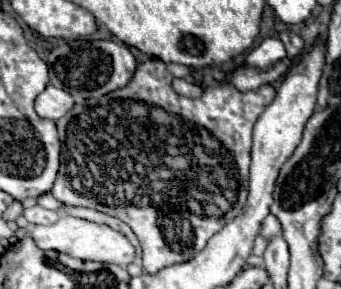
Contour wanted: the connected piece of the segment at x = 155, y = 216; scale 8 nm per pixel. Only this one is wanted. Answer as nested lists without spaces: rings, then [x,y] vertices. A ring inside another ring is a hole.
[[[151,59],[145,61],[137,67],[137,75],[133,77],[133,83],[129,83],[129,87],[117,89],[109,95],[103,95],[101,99],[97,99],[95,105],[85,105],[85,107],[75,107],[71,109],[65,117],[61,117],[57,121],[57,129],[59,129],[59,139],[61,139],[61,169],[57,175],[57,181],[51,189],[51,193],[63,201],[65,205],[79,205],[79,207],[89,207],[89,209],[97,209],[101,213],[113,215],[117,219],[121,219],[123,223],[127,223],[141,247],[143,247],[143,257],[141,257],[141,265],[147,273],[157,273],[161,267],[169,267],[173,263],[183,263],[189,261],[195,253],[199,253],[205,243],[217,233],[221,231],[231,219],[237,217],[237,213],[243,209],[245,201],[247,201],[247,187],[249,187],[249,155],[251,155],[251,131],[253,125],[257,121],[257,117],[265,111],[265,107],[275,99],[275,89],[271,85],[259,87],[257,91],[247,91],[241,93],[237,91],[229,81],[227,83],[219,83],[213,87],[207,87],[203,91],[203,95],[199,99],[189,99],[183,97],[179,93],[175,93],[171,89],[171,79],[173,75],[167,71],[165,63],[161,59]]]

